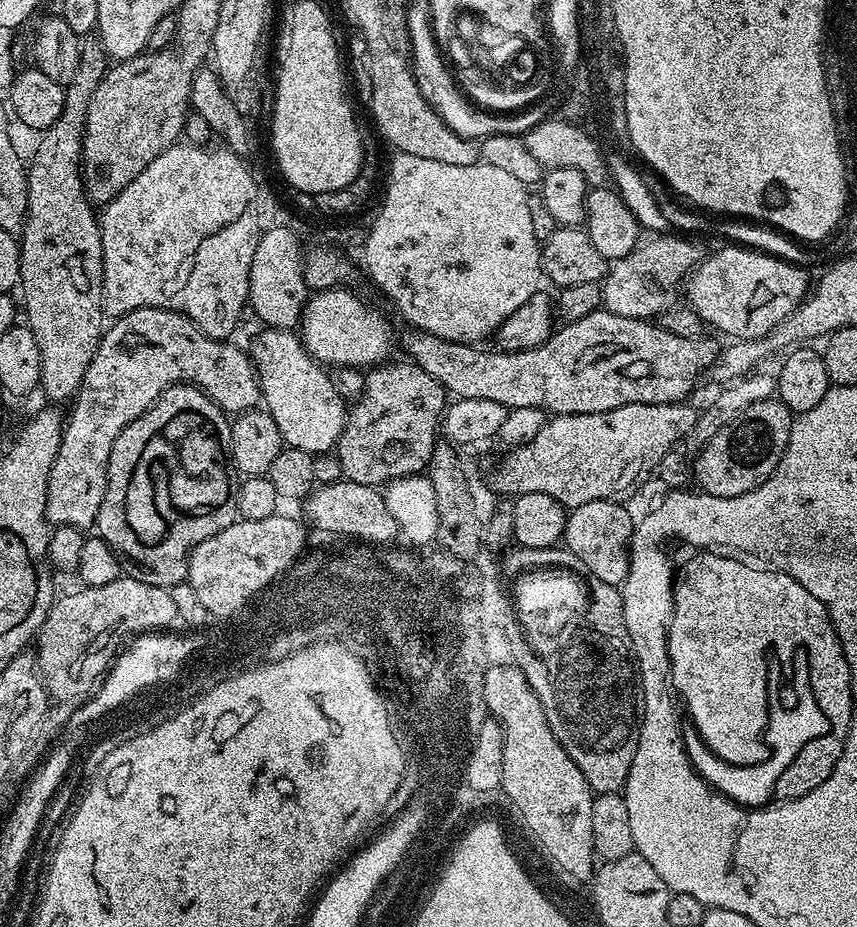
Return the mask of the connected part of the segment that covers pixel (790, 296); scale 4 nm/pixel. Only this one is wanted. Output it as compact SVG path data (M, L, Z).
M747 246L720 248L713 256L705 255L696 265L686 284L687 303L698 313L705 325L725 332L728 338L736 340L757 340L771 334L797 308L810 291L810 280L799 264L789 264L775 254L753 250Z

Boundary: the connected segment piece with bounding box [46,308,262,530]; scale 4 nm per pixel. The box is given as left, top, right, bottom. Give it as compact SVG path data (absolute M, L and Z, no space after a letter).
M139 308L113 319L107 325L94 354L94 362L90 362L90 370L86 370L86 378L74 397L72 413L66 416L62 446L58 446L58 458L54 458L54 466L48 475L46 514L49 525L61 524L81 530L91 529L95 525L102 498L106 494L108 463L110 450L114 450L114 438L118 438L125 426L143 414L167 388L176 384L194 384L225 414L253 411L262 400L260 377L256 375L251 355L232 343L210 338L182 313L167 312L164 308Z

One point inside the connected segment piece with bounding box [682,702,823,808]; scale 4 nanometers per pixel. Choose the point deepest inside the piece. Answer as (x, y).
(747, 784)

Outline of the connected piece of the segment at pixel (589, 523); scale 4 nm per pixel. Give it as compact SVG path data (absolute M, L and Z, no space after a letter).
M595 500L568 512L562 544L572 552L572 559L585 573L600 578L604 584L624 583L628 573L628 554L634 531L634 516L623 503L615 500Z

